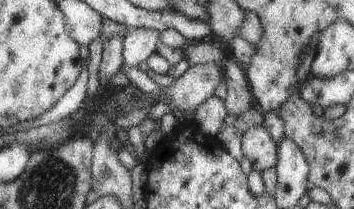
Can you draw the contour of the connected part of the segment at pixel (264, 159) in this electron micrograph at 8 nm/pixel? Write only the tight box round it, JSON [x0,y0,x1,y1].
[241,125,277,171]

